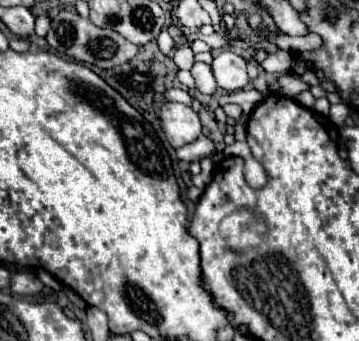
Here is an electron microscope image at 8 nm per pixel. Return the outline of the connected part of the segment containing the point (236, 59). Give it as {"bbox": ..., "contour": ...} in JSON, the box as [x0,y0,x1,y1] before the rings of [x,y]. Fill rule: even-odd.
{"bbox":[211,50,249,92],"contour":[[[223,50],[221,54],[217,54],[213,58],[211,68],[213,68],[217,84],[227,92],[237,92],[245,88],[249,82],[245,60],[231,50]]]}

